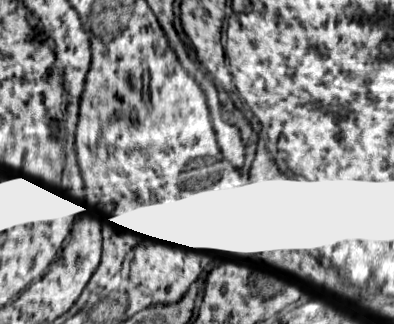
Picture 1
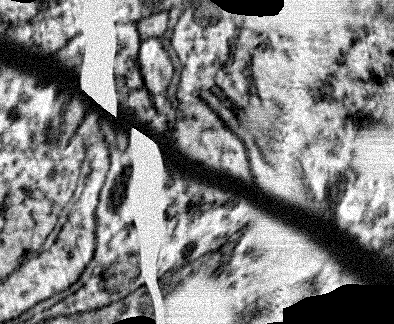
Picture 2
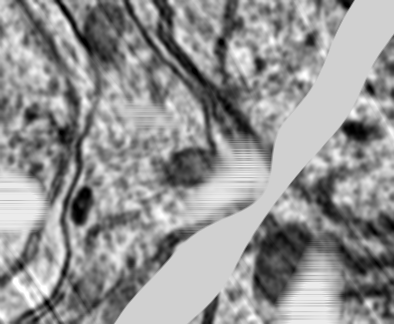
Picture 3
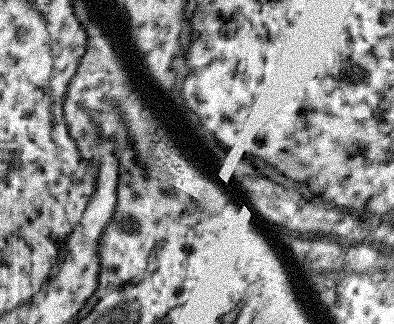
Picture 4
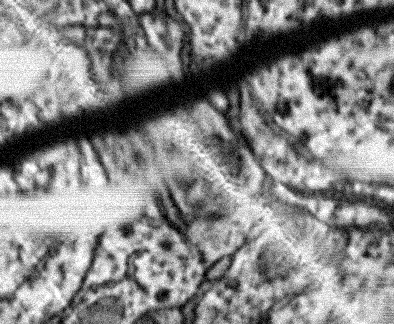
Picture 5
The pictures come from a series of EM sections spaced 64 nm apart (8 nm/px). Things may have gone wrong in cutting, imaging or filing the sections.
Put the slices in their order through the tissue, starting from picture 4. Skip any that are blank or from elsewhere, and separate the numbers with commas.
4, 5, 1, 3, 2

